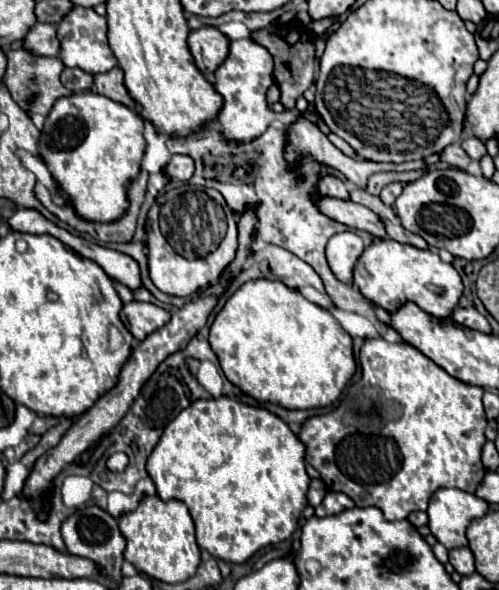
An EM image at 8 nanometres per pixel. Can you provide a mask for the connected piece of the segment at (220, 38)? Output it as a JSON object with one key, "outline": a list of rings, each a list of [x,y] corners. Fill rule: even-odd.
{"outline":[[[200,27],[190,31],[188,45],[198,69],[208,75],[214,73],[228,55],[228,39],[216,27]]]}

